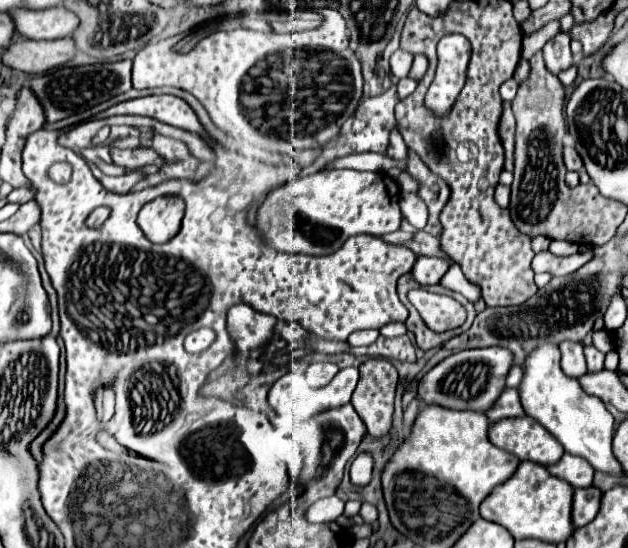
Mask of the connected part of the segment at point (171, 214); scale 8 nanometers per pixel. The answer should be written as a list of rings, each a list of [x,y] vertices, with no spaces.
[[[164,196],[146,204],[138,214],[138,226],[150,242],[164,244],[178,230],[184,216],[184,204],[178,196]]]

